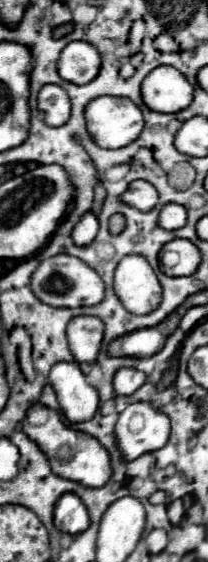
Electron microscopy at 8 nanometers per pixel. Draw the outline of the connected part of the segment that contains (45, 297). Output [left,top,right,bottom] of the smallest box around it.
[31,254,105,308]

